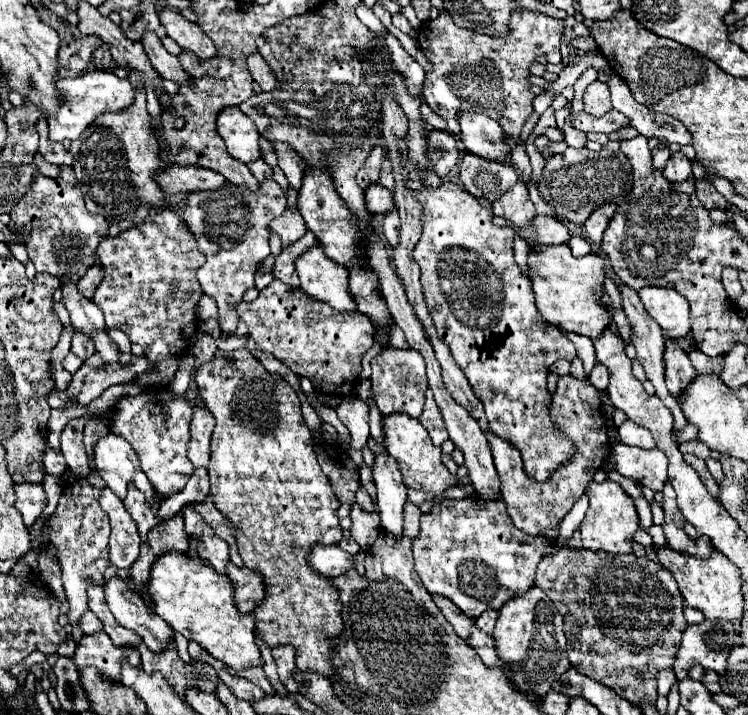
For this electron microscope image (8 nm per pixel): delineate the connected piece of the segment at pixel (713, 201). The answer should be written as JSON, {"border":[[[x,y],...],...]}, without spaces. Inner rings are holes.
{"border":[[[697,180],[697,196],[703,202],[703,206],[707,210],[711,208],[719,208],[719,210],[727,210],[727,200],[713,188],[713,184]]]}

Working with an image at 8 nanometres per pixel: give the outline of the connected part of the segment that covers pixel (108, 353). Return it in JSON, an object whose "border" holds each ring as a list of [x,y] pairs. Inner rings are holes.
{"border":[[[97,330],[93,332],[93,340],[95,340],[95,348],[101,354],[101,358],[105,362],[117,362],[119,360],[119,352],[117,352],[117,344],[109,338],[109,334],[105,330]]]}

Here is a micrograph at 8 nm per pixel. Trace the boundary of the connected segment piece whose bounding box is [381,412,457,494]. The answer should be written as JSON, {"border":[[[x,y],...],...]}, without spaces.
{"border":[[[389,414],[381,418],[381,426],[383,426],[383,444],[385,450],[397,460],[397,466],[401,470],[403,482],[407,488],[415,488],[415,490],[423,490],[423,492],[431,492],[431,494],[441,494],[445,488],[455,486],[457,476],[451,476],[449,470],[443,466],[441,462],[441,448],[435,446],[425,430],[425,426],[407,416],[407,414]]]}

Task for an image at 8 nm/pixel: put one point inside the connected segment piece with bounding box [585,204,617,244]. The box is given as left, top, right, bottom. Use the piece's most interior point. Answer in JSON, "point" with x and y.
{"point":[596,223]}

